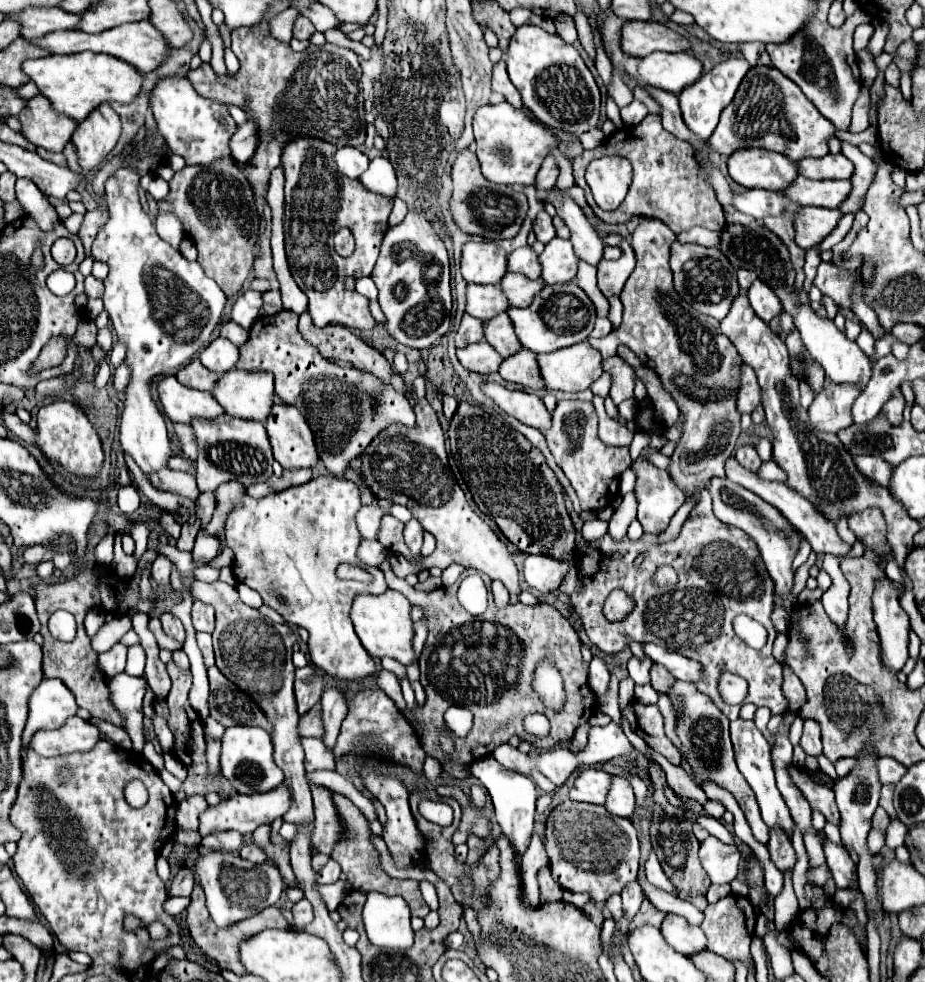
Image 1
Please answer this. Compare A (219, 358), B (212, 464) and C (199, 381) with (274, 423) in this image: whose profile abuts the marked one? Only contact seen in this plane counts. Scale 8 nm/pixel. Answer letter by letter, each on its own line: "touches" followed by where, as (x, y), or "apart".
A: apart
B: touches (269, 441)
C: apart

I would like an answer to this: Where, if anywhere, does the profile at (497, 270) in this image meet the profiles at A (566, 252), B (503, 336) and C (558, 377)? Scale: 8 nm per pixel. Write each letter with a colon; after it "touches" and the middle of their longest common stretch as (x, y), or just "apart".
A: apart
B: apart
C: apart

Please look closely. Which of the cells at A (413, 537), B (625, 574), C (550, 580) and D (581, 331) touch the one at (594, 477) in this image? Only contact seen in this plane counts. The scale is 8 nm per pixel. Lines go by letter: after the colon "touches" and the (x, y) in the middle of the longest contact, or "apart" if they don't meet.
A: apart
B: apart
C: apart
D: apart

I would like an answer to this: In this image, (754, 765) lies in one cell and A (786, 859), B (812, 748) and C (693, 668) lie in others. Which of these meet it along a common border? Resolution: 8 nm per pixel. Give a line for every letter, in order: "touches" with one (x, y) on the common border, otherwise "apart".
A: touches (782, 828)
B: apart
C: apart

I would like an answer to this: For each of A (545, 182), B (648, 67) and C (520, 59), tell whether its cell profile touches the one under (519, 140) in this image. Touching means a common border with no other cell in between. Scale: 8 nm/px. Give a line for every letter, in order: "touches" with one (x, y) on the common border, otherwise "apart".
A: touches (540, 167)
B: apart
C: touches (539, 120)

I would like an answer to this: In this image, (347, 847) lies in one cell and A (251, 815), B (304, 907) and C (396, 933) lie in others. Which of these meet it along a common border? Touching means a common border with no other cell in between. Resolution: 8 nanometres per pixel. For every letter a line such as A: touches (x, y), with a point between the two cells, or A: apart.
A: apart
B: apart
C: touches (394, 895)

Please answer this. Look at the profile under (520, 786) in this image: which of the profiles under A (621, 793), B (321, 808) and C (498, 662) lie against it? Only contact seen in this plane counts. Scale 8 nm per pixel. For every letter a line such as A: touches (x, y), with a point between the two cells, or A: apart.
A: apart
B: apart
C: touches (479, 758)

